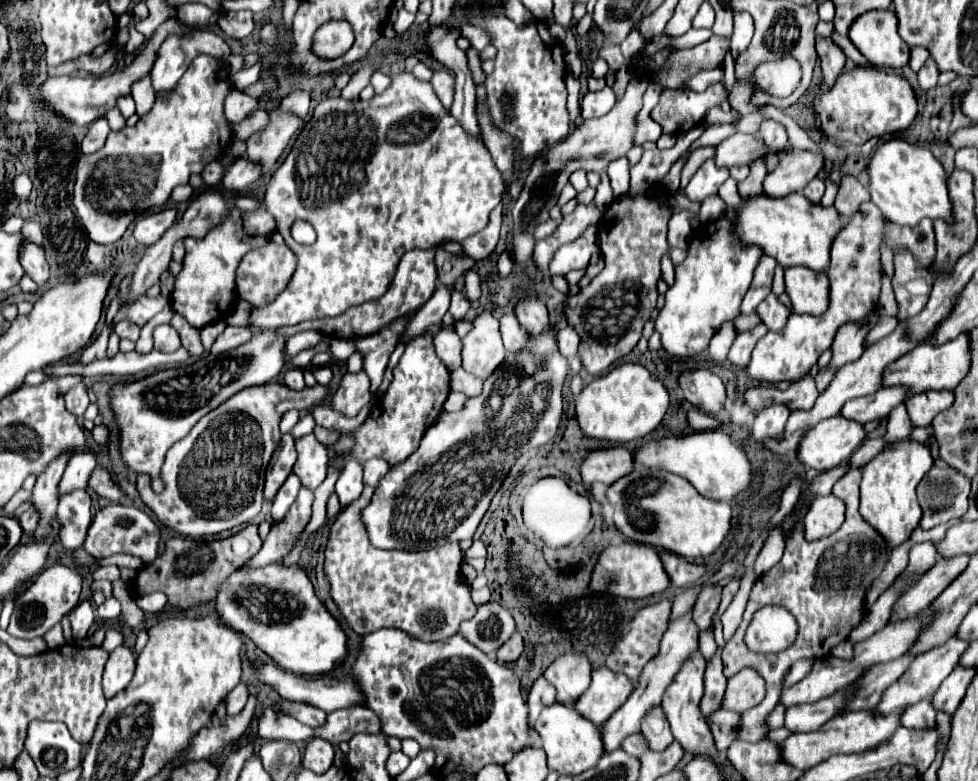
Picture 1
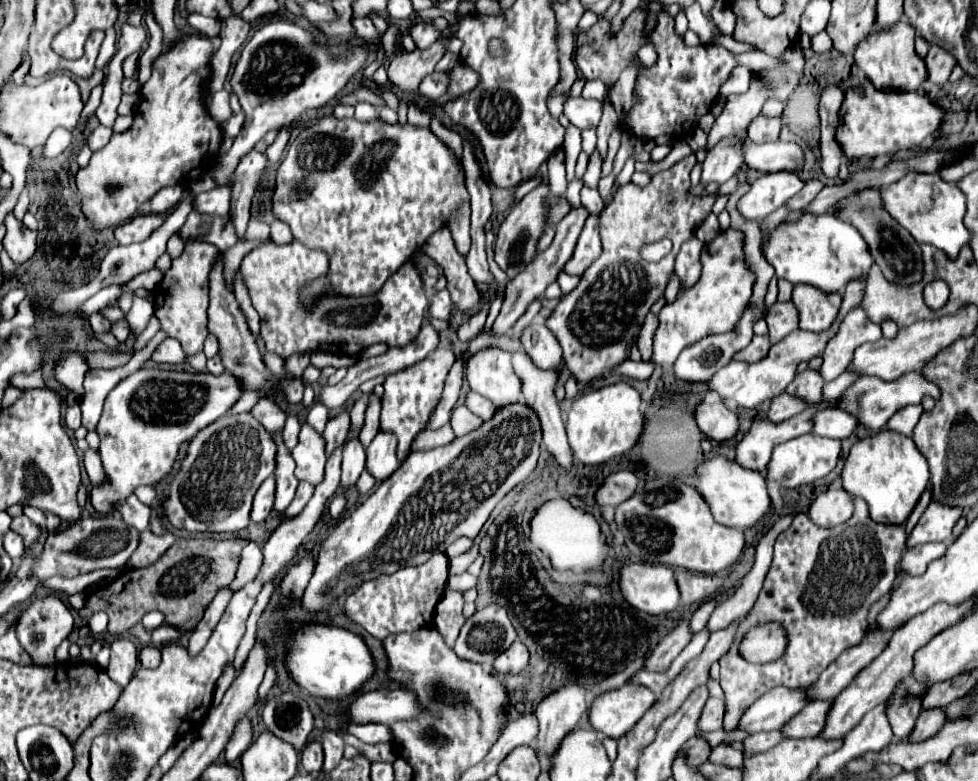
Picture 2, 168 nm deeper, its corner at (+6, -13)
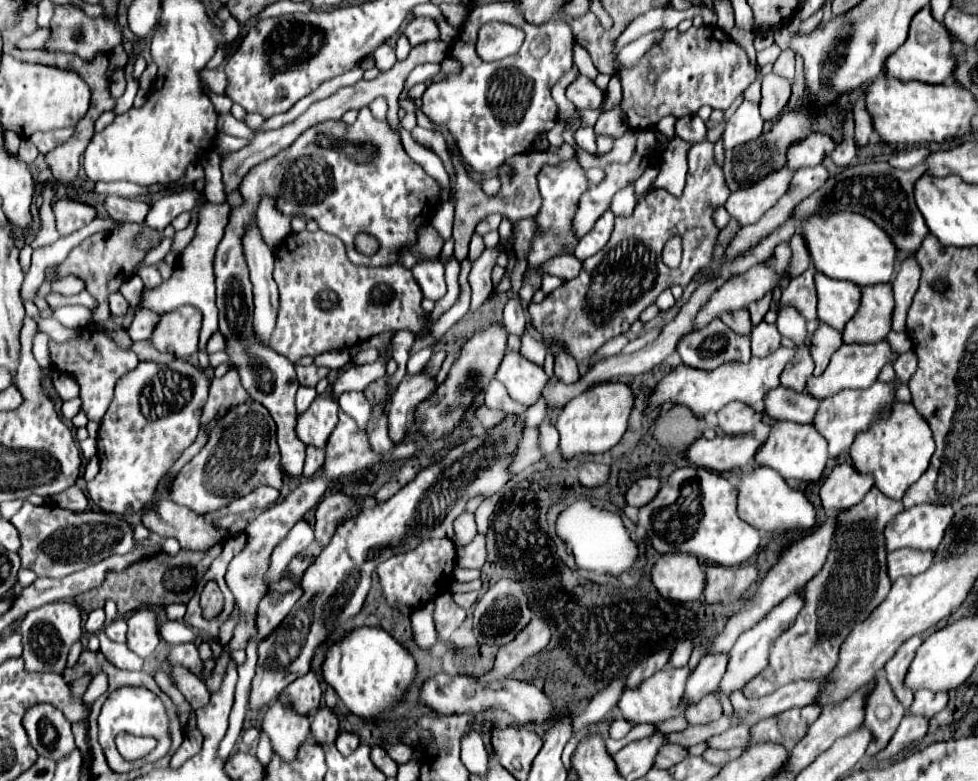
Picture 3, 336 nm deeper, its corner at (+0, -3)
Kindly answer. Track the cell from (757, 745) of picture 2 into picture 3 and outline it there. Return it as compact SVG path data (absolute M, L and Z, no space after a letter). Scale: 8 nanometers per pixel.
M738 725L738 727L732 727L716 737L710 737L706 739L706 745L708 747L714 747L714 749L732 749L732 747L746 747L748 741L750 741L750 727L746 725Z

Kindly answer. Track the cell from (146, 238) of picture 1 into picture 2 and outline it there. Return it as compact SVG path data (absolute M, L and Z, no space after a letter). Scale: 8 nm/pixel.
M136 215L134 219L130 219L128 223L124 223L122 227L118 227L114 231L116 239L122 245L130 245L130 243L140 243L142 239L148 239L152 235L152 231L156 231L160 225L164 223L162 215Z

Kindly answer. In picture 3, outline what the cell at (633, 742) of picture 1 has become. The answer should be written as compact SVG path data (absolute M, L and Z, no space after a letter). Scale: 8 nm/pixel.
M616 719L612 725L610 725L610 737L612 739L622 739L622 737L626 737L628 735L628 731L632 729L634 725L628 721L624 721L624 719Z

